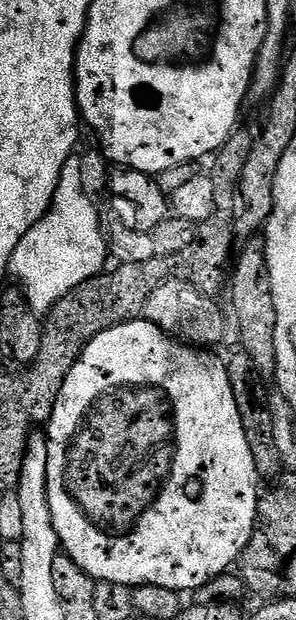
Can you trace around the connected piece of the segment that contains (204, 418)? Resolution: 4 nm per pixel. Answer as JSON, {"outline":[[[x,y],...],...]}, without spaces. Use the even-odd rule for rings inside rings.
{"outline":[[[141,317],[98,333],[98,337],[94,337],[94,341],[90,341],[90,345],[86,345],[86,349],[78,357],[74,369],[70,369],[70,373],[66,373],[66,381],[62,381],[62,393],[58,393],[58,401],[54,405],[54,413],[48,418],[46,424],[48,448],[50,449],[50,457],[46,461],[46,489],[48,490],[48,500],[50,501],[50,517],[52,518],[54,529],[60,538],[63,554],[69,555],[74,561],[74,565],[78,565],[78,569],[82,569],[97,583],[117,583],[130,588],[141,587],[142,585],[162,585],[162,589],[191,593],[197,591],[202,585],[206,585],[206,581],[225,574],[231,568],[228,566],[231,563],[233,566],[239,560],[240,555],[250,541],[250,537],[256,531],[261,492],[259,490],[256,491],[258,476],[256,474],[256,466],[254,465],[254,453],[250,453],[250,444],[246,441],[246,429],[242,429],[242,417],[239,415],[238,405],[234,401],[234,389],[230,389],[230,377],[228,376],[225,360],[221,356],[219,359],[218,356],[212,354],[216,353],[208,349],[181,343],[180,340],[172,338],[162,329],[158,329],[158,325],[154,325]]]}

